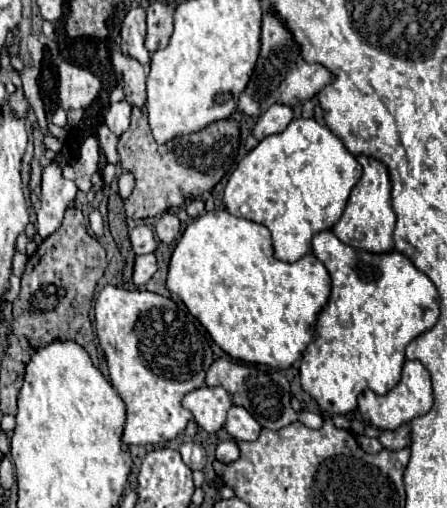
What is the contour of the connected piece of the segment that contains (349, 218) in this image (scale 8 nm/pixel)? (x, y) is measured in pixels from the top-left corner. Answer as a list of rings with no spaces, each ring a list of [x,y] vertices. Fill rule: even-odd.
[[[359,155],[357,161],[363,167],[363,175],[359,183],[353,187],[347,207],[333,227],[333,233],[347,245],[353,245],[355,249],[365,249],[371,253],[385,253],[393,249],[393,227],[395,227],[395,213],[391,207],[391,179],[387,167],[373,157]]]

